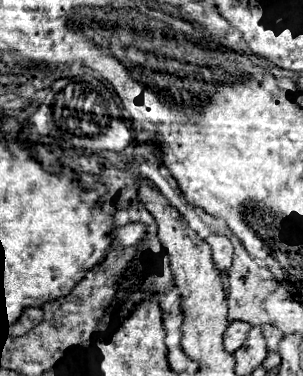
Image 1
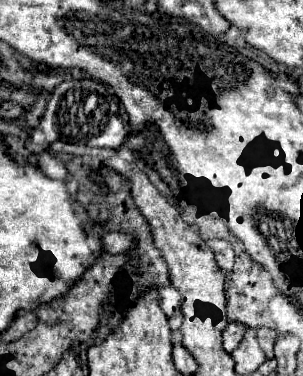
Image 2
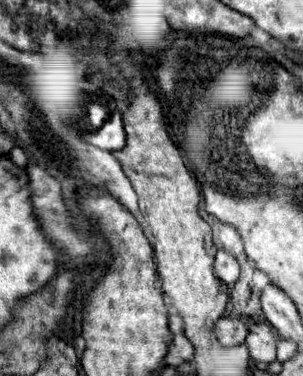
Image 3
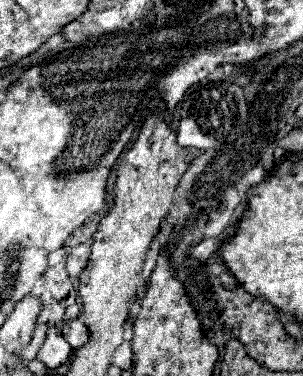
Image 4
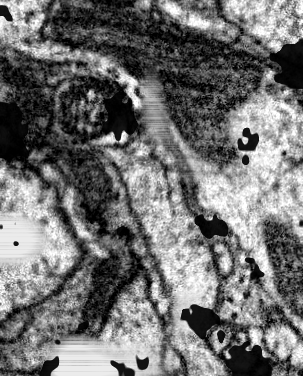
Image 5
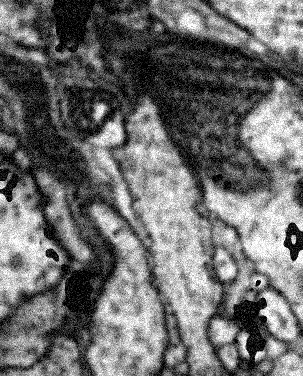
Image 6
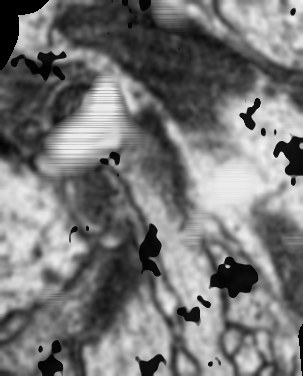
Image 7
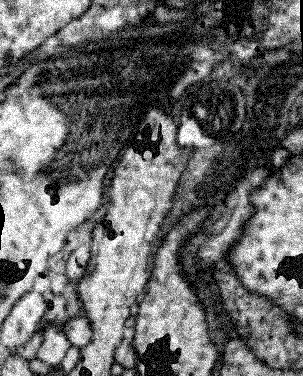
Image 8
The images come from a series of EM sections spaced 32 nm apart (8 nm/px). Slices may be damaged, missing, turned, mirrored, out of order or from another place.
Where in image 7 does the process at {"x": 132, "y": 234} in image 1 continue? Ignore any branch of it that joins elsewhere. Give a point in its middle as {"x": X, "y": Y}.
{"x": 111, "y": 241}

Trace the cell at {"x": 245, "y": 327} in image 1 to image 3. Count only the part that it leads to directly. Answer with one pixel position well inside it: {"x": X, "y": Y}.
{"x": 230, "y": 332}

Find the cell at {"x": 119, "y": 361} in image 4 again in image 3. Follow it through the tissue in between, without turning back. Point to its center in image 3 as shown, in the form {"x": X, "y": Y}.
{"x": 181, "y": 349}

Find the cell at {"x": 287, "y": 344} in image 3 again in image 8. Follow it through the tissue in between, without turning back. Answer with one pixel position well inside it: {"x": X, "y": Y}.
{"x": 28, "y": 352}

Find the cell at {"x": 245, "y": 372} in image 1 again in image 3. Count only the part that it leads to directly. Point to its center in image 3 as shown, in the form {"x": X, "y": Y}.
{"x": 261, "y": 340}

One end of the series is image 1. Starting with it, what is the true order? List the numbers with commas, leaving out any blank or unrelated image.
1, 2, 7, 5, 4, 8, 6, 3

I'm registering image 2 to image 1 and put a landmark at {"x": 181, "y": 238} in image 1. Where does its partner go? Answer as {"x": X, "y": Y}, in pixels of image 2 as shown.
{"x": 180, "y": 242}

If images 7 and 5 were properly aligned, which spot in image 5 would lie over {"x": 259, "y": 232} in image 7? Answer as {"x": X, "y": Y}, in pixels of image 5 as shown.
{"x": 256, "y": 227}

